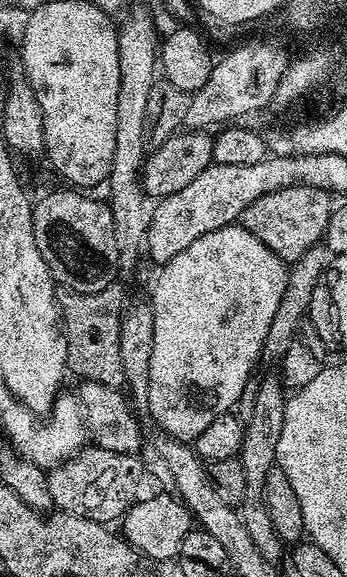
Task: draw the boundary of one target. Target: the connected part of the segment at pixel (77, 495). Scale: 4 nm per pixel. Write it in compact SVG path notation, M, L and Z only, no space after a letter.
M96 445L86 446L65 463L48 472L53 506L58 512L78 515L96 523L112 524L120 520L138 498L137 490L145 479L140 454L115 453Z

